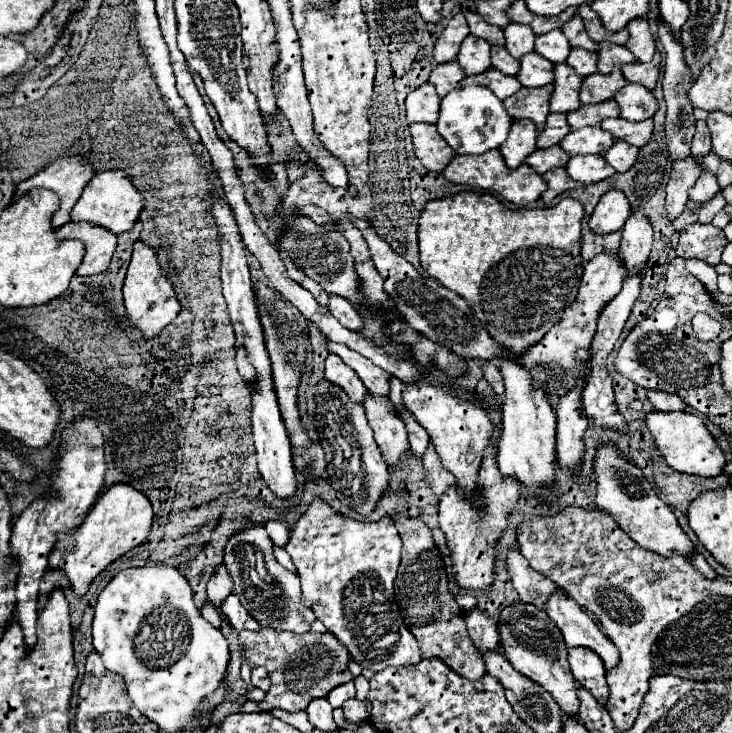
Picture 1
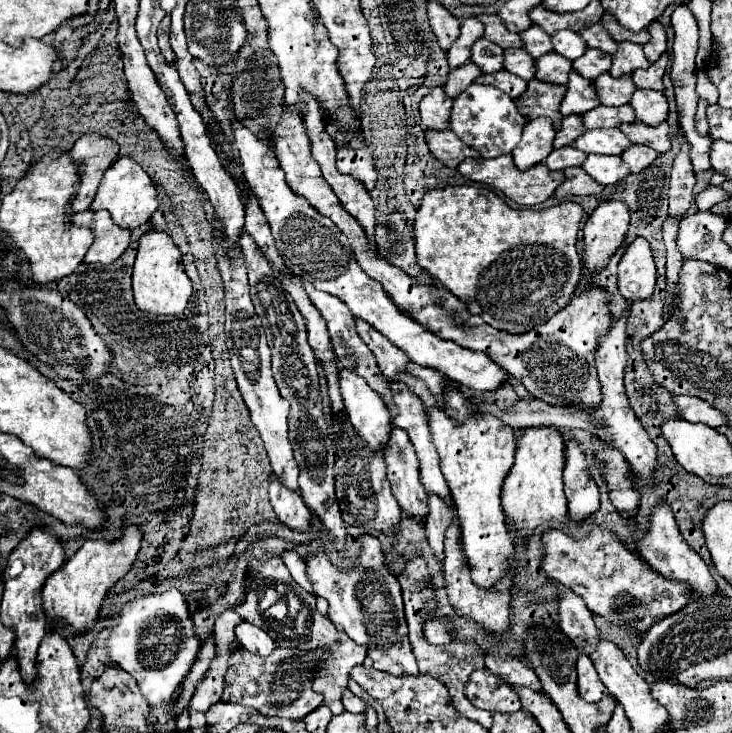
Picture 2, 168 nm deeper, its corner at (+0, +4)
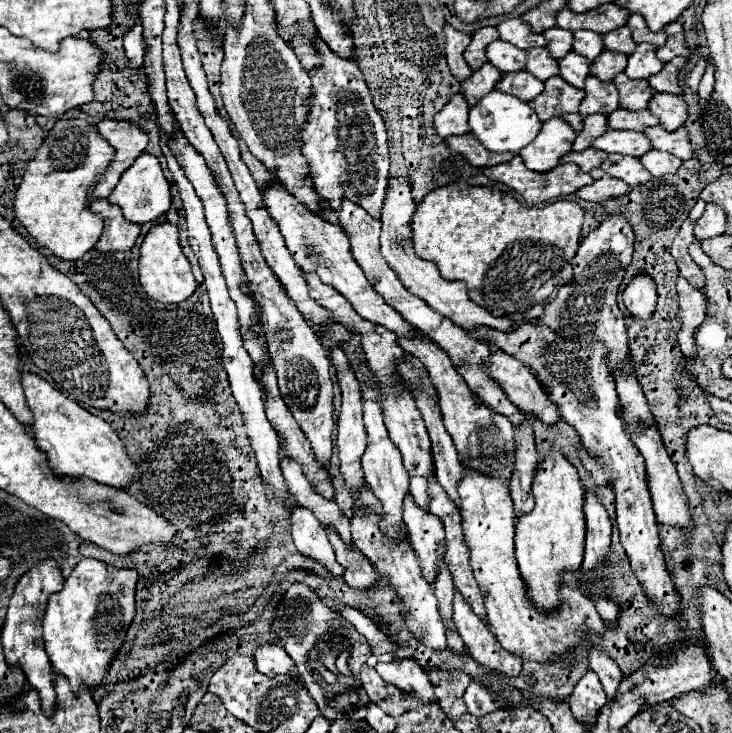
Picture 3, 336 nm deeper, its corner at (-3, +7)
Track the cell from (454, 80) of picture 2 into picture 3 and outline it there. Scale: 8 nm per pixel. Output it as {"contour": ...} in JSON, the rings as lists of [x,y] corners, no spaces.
{"contour":[[[486,62],[482,68],[474,70],[470,78],[464,80],[464,84],[462,84],[462,96],[466,98],[466,102],[470,106],[476,104],[476,100],[480,96],[484,96],[484,92],[494,90],[494,84],[496,84],[496,80],[500,80],[500,76],[502,74],[490,62]]]}

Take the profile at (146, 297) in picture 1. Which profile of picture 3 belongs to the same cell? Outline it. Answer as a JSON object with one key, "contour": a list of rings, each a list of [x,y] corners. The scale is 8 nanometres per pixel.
{"contour":[[[168,222],[152,226],[150,232],[146,234],[146,238],[140,246],[138,272],[140,272],[140,284],[142,284],[144,292],[156,302],[178,304],[178,302],[184,302],[196,290],[196,280],[192,276],[190,262],[178,244],[178,228]]]}

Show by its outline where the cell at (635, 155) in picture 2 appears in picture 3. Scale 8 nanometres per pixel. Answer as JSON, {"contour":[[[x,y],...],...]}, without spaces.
{"contour":[[[648,150],[640,162],[644,164],[644,168],[652,174],[652,176],[664,176],[664,174],[674,174],[678,170],[678,166],[682,164],[682,160],[678,156],[672,156],[668,152],[660,152],[660,150]]]}

